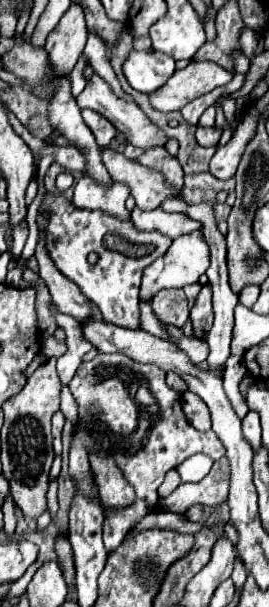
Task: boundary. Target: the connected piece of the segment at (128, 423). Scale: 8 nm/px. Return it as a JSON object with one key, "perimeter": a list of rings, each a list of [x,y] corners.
{"perimeter":[[[97,354],[91,362],[83,362],[77,368],[69,390],[79,406],[79,428],[73,434],[69,454],[71,478],[85,494],[93,494],[97,484],[87,460],[89,448],[101,452],[101,456],[113,456],[137,492],[133,506],[117,512],[105,508],[103,542],[109,552],[123,542],[131,524],[145,518],[157,506],[157,488],[171,468],[197,452],[213,460],[225,454],[225,446],[213,430],[199,432],[187,422],[181,394],[165,384],[165,370],[155,364],[141,364],[123,354]]]}

